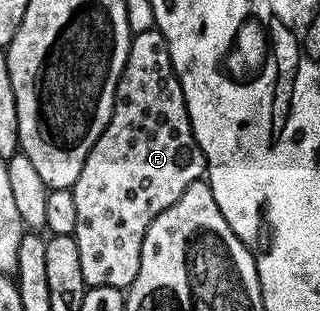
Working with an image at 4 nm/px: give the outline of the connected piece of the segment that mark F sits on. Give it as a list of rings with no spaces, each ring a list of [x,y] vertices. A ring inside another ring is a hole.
[[[156,26],[151,30],[143,30],[136,33],[129,42],[127,62],[125,63],[123,74],[117,83],[111,118],[107,122],[105,129],[99,134],[97,141],[91,146],[87,158],[83,162],[83,170],[79,170],[79,178],[73,183],[72,187],[73,197],[75,198],[75,230],[72,236],[79,246],[79,270],[83,274],[85,285],[89,288],[128,289],[129,284],[135,282],[135,274],[139,274],[141,247],[143,246],[145,231],[151,226],[151,222],[160,212],[167,210],[167,206],[171,206],[178,200],[183,194],[183,190],[187,190],[187,186],[191,186],[196,180],[202,179],[206,172],[205,152],[199,146],[199,142],[193,133],[193,127],[189,121],[189,107],[185,104],[185,92],[181,88],[181,79],[173,72],[173,63],[171,62],[171,54],[167,46],[167,38],[163,38],[163,34]]]

